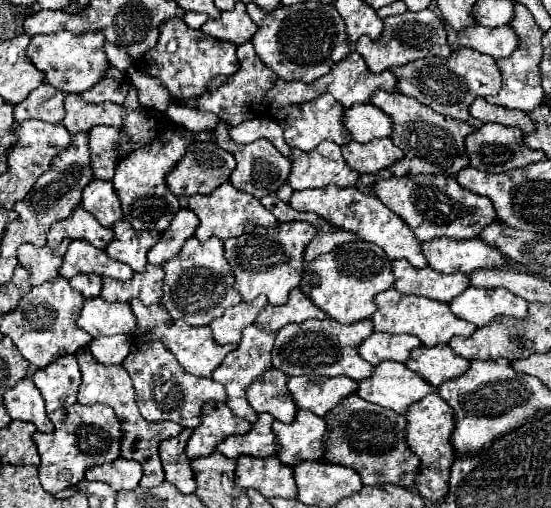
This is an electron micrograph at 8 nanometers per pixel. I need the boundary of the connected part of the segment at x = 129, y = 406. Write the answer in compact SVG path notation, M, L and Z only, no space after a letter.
M78 350L76 354L78 362L80 362L80 370L82 370L82 386L78 392L78 402L80 404L108 404L120 418L126 434L122 440L122 456L124 458L132 458L138 460L144 468L144 476L140 486L142 488L152 488L152 486L160 486L166 476L164 476L164 468L160 462L160 454L158 454L158 446L162 440L168 440L172 436L176 436L178 432L182 432L182 426L176 422L148 422L142 418L138 406L136 406L136 398L134 398L134 386L130 380L130 374L124 370L124 366L116 364L116 366L106 366L96 362L96 358L90 354L90 350Z

